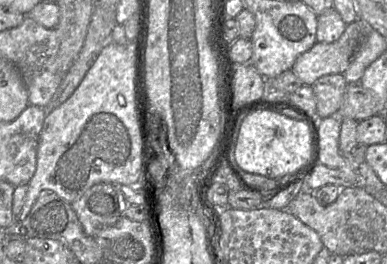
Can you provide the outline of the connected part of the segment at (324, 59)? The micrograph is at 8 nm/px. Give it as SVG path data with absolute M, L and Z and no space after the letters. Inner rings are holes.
M359 19L349 23L337 41L316 42L310 50L301 54L292 66L292 72L304 85L310 86L322 76L343 74L349 67L366 30L365 24Z

